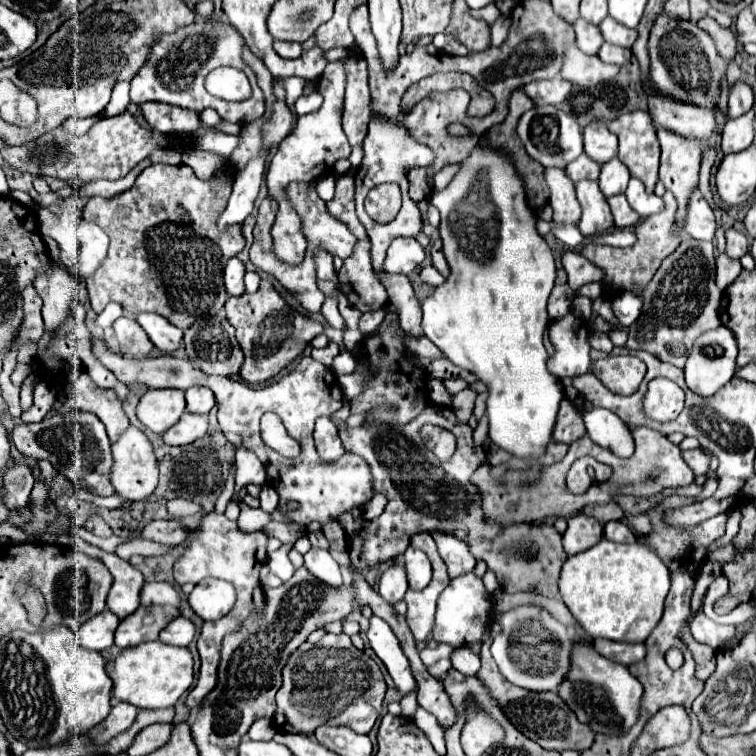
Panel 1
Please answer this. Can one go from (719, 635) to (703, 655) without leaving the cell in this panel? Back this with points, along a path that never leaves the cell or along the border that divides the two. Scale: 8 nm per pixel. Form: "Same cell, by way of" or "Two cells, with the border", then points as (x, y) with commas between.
Two cells, with the border (689, 624), (693, 638), (697, 642), (700, 642), (701, 644), (711, 646), (711, 648), (714, 649), (715, 652)

